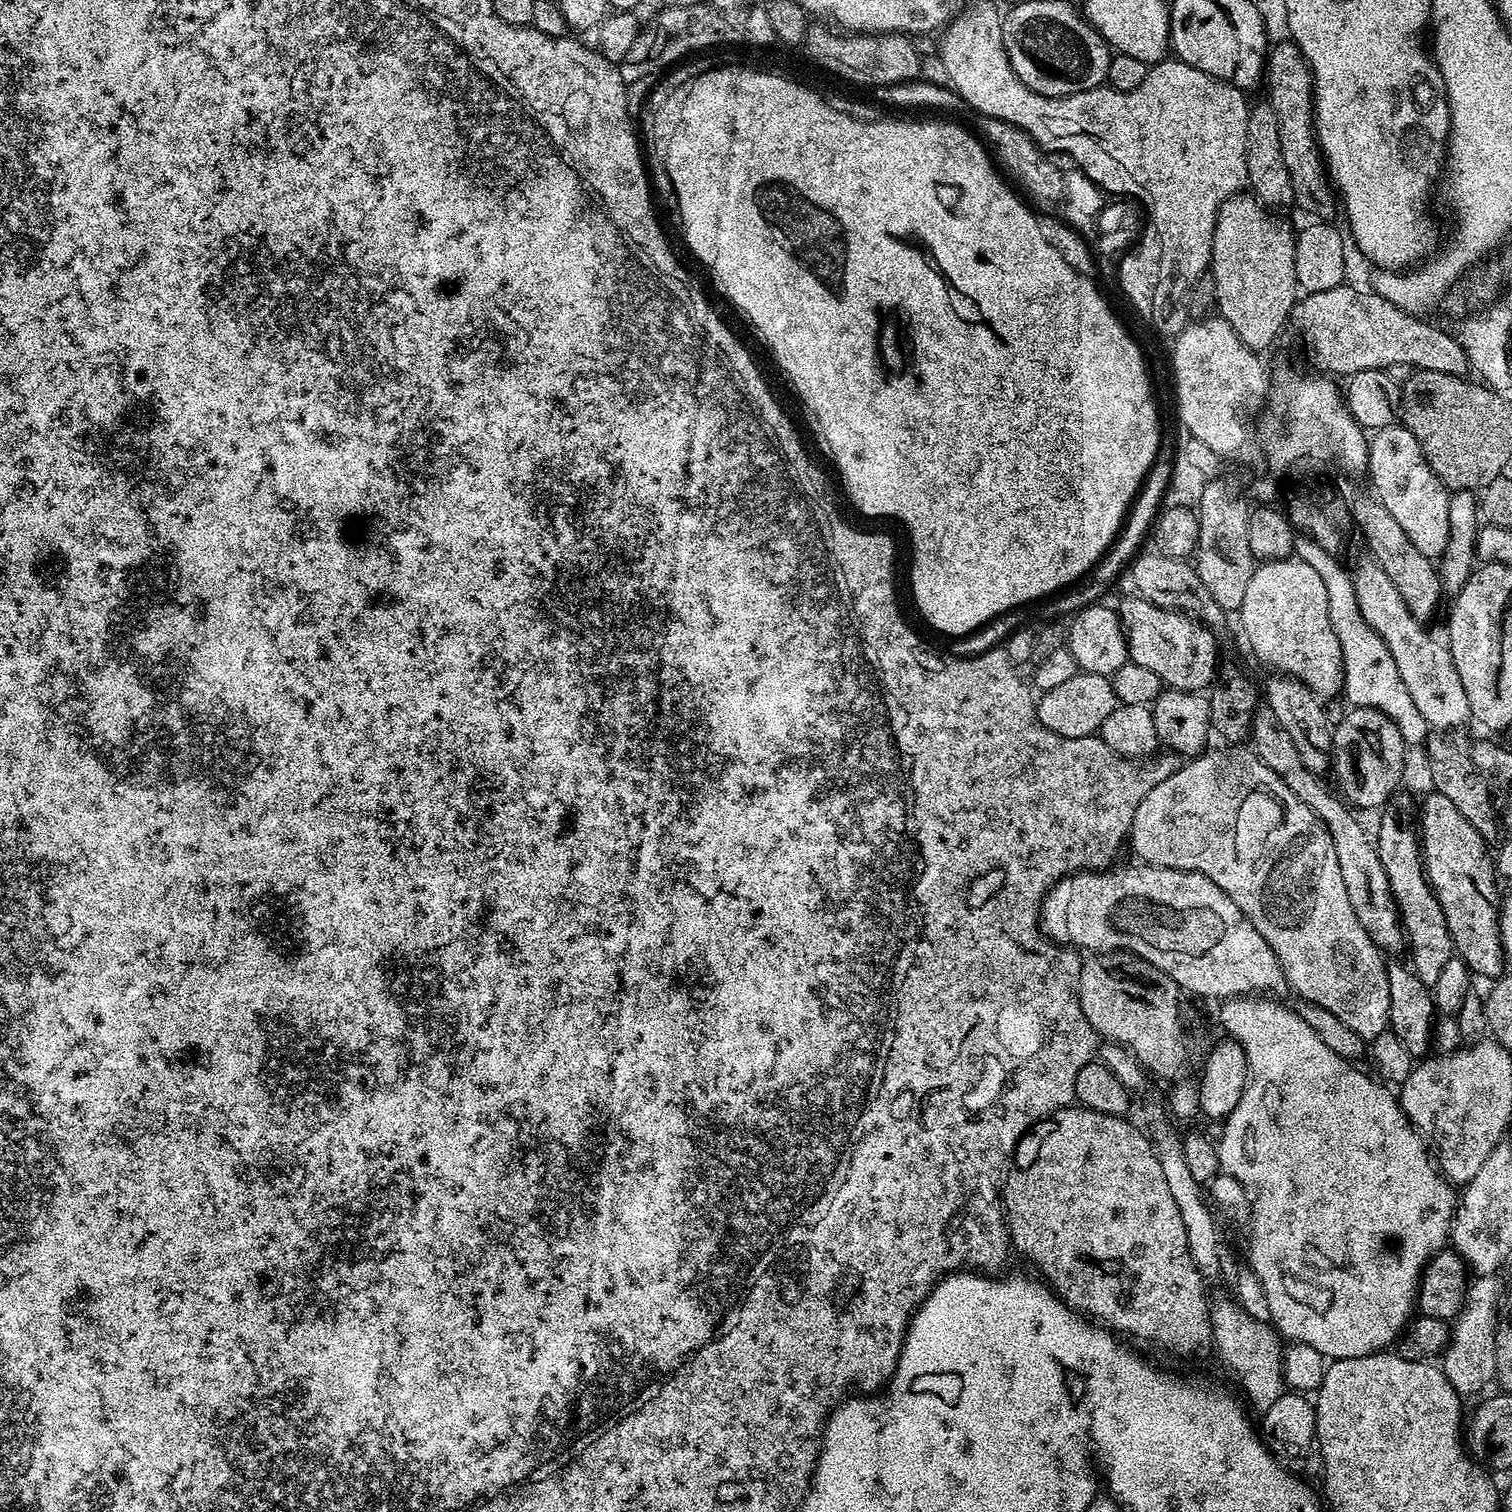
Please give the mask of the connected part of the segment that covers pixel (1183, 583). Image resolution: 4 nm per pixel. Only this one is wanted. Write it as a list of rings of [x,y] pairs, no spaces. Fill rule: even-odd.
[[[1144,552],[1133,559],[1130,572],[1131,568],[1132,580],[1139,591],[1137,593],[1152,604],[1185,612],[1213,630],[1220,630],[1228,619],[1224,608],[1218,606],[1218,602],[1211,597],[1210,590],[1203,585],[1195,567],[1189,561],[1172,559],[1157,552]]]

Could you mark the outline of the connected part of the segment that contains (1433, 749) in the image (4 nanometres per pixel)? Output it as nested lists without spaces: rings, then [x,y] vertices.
[[[1432,734],[1425,739],[1424,750],[1431,787],[1454,803],[1462,816],[1482,834],[1485,843],[1495,843],[1493,841],[1500,831],[1500,824],[1496,819],[1496,802],[1495,799],[1492,800],[1492,789],[1473,765],[1471,755],[1448,737],[1450,736],[1446,734]]]

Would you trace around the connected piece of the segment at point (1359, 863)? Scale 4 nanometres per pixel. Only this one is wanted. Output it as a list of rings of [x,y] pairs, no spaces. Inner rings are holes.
[[[1267,706],[1257,707],[1252,719],[1251,740],[1250,748],[1257,758],[1266,762],[1266,766],[1270,766],[1270,770],[1274,770],[1274,774],[1278,774],[1278,778],[1282,778],[1282,782],[1286,782],[1286,786],[1294,790],[1297,798],[1306,802],[1306,806],[1310,806],[1310,810],[1314,810],[1314,814],[1318,814],[1320,821],[1328,827],[1328,833],[1334,842],[1334,854],[1338,854],[1342,882],[1346,882],[1346,894],[1359,928],[1366,930],[1366,934],[1375,942],[1381,953],[1403,953],[1406,948],[1404,928],[1400,925],[1396,899],[1390,890],[1390,878],[1386,878],[1386,866],[1382,866],[1382,858],[1378,854],[1373,837],[1364,833],[1364,828],[1356,817],[1359,815],[1339,795],[1334,794],[1331,787],[1328,789],[1317,773],[1306,770],[1302,754],[1298,754],[1298,749],[1294,747],[1290,734],[1286,734],[1282,722],[1274,718],[1274,710]]]

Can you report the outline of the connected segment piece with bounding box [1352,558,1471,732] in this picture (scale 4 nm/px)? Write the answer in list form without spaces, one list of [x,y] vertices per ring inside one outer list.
[[[1365,558],[1352,572],[1354,582],[1354,594],[1358,598],[1358,608],[1362,610],[1362,616],[1366,622],[1386,642],[1390,656],[1398,667],[1402,682],[1414,701],[1414,706],[1422,714],[1429,727],[1440,732],[1446,732],[1448,728],[1458,728],[1469,723],[1471,712],[1467,701],[1466,692],[1463,689],[1462,680],[1458,675],[1457,667],[1450,649],[1445,643],[1436,642],[1426,632],[1427,628],[1421,621],[1414,618],[1410,608],[1398,593],[1380,565],[1371,558]]]

